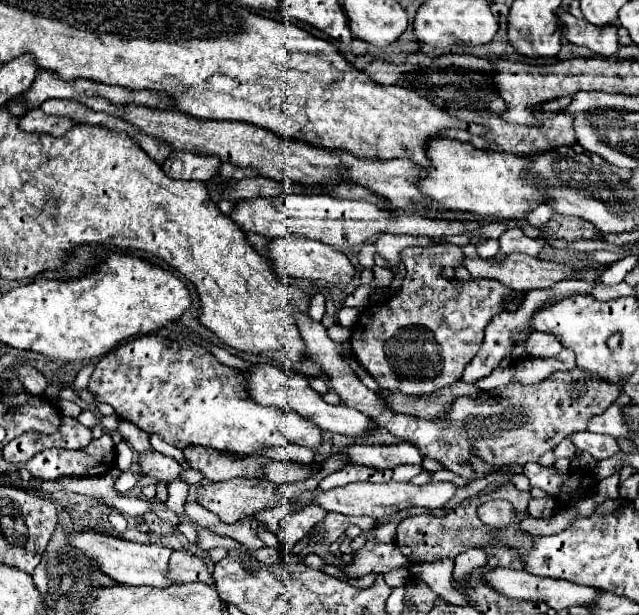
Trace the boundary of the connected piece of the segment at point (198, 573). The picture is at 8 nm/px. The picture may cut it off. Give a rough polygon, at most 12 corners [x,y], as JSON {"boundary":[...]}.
{"boundary":[[173,552],[169,572],[179,584],[213,584],[205,560]]}

